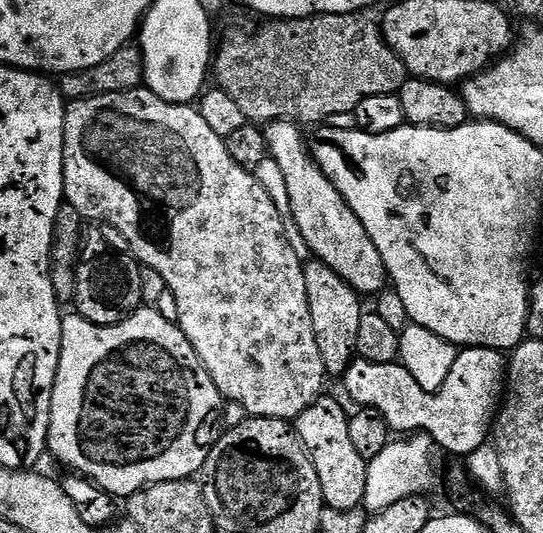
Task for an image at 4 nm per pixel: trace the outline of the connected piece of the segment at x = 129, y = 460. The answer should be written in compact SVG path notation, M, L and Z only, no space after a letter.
M143 308L136 309L135 313L130 314L128 318L123 319L122 322L118 322L116 326L94 326L89 320L85 320L77 312L71 312L71 315L66 315L63 318L63 335L61 336L61 352L59 353L59 367L55 373L55 386L49 391L49 402L51 398L51 403L49 403L49 409L51 411L51 423L49 424L49 432L47 433L47 445L49 447L50 453L56 454L65 465L68 466L68 471L78 472L84 478L90 478L95 485L102 488L102 490L107 491L108 494L112 496L130 496L137 493L137 491L143 489L144 486L152 482L172 482L173 480L181 480L182 478L190 479L192 476L198 475L203 469L205 460L207 459L207 452L211 449L213 445L213 433L211 434L211 429L215 426L215 421L219 418L219 409L225 406L225 399L223 393L217 388L217 384L213 384L213 380L209 376L209 372L203 366L203 361L199 359L193 347L187 342L187 337L185 332L174 322L170 322L166 316L156 310L143 310Z

